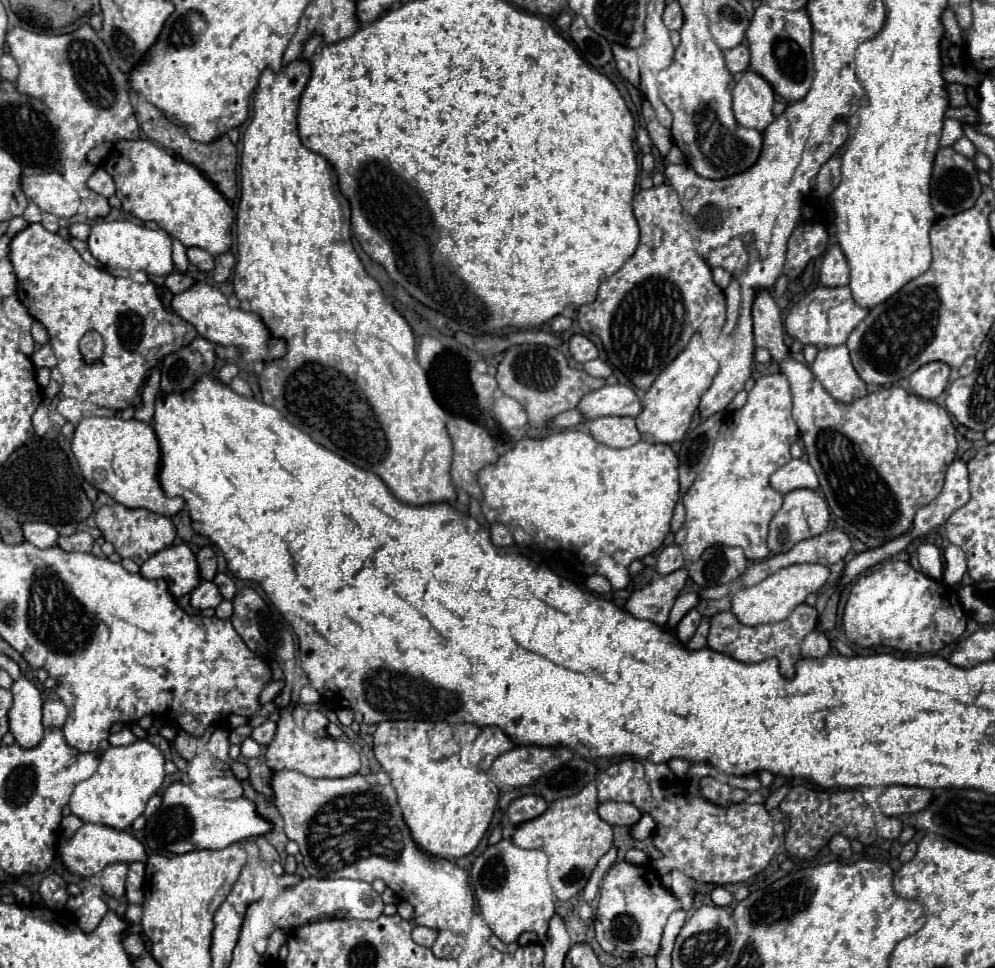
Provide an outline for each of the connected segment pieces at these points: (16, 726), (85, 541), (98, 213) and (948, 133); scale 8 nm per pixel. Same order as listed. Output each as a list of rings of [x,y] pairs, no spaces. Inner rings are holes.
[[[26,678],[14,680],[12,686],[14,704],[10,708],[10,732],[22,748],[34,748],[42,736],[42,698],[40,690]]]
[[[74,532],[72,536],[60,536],[58,546],[64,550],[78,550],[78,552],[90,552],[94,544],[94,538],[88,532]]]
[[[88,188],[82,192],[82,204],[86,208],[89,219],[105,218],[111,210],[111,206],[104,196],[100,196]]]
[[[946,118],[946,120],[944,120],[944,132],[942,132],[939,145],[941,148],[952,146],[952,144],[954,144],[956,140],[960,140],[962,136],[964,136],[962,124],[958,124],[958,120],[954,120],[954,118]]]

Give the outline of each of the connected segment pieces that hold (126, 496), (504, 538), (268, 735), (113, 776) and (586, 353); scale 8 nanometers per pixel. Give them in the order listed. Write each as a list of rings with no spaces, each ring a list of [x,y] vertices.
[[[86,416],[72,436],[72,452],[80,464],[86,482],[110,494],[128,508],[146,508],[156,514],[174,516],[182,510],[182,498],[168,498],[158,482],[160,444],[154,428],[140,420],[124,420],[120,416]]]
[[[494,524],[492,526],[492,542],[496,546],[510,546],[514,542],[510,528],[506,524]]]
[[[266,720],[264,724],[252,730],[252,740],[256,740],[258,744],[270,744],[274,734],[276,734],[276,724],[272,720]]]
[[[136,740],[126,746],[110,746],[100,756],[100,766],[92,778],[76,784],[70,796],[70,810],[82,822],[106,824],[116,830],[126,830],[144,812],[144,806],[152,794],[164,782],[164,754],[148,740]]]
[[[574,334],[572,338],[570,338],[570,354],[574,356],[574,360],[578,360],[578,362],[588,362],[588,360],[592,360],[592,358],[596,358],[598,356],[598,348],[596,348],[596,344],[592,342],[592,340],[588,340],[586,336],[582,336],[582,334]]]

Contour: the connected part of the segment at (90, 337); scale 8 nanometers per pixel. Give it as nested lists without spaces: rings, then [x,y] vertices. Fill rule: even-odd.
[[[94,330],[86,332],[86,336],[82,338],[82,346],[80,346],[80,352],[84,356],[86,362],[96,362],[102,358],[102,352],[104,352],[104,342],[102,342],[102,336]]]

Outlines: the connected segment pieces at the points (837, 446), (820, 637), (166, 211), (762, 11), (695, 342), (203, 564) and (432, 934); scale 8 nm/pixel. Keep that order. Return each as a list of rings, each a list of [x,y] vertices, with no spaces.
[[[768,290],[758,292],[758,296],[754,298],[752,318],[754,318],[756,346],[766,348],[772,354],[772,358],[780,360],[782,372],[790,380],[792,398],[794,398],[792,416],[800,428],[802,440],[806,444],[808,462],[812,464],[812,468],[816,470],[816,474],[820,478],[820,490],[822,490],[830,510],[838,518],[850,522],[852,526],[856,526],[858,530],[862,530],[864,534],[868,534],[872,538],[892,540],[892,538],[908,532],[916,510],[926,506],[930,500],[934,500],[938,496],[938,492],[942,490],[942,484],[946,478],[946,468],[957,456],[956,427],[948,410],[934,404],[932,400],[926,400],[912,392],[906,392],[900,386],[882,388],[882,390],[870,392],[858,400],[852,400],[850,404],[842,404],[840,400],[834,400],[822,388],[822,384],[816,380],[816,376],[812,374],[812,370],[806,364],[790,358],[788,348],[784,344],[784,328],[782,328],[780,308]]]
[[[814,630],[810,632],[804,642],[802,642],[802,658],[818,658],[818,656],[828,656],[832,650],[830,640],[826,638],[826,634]]]
[[[120,140],[110,156],[110,166],[110,174],[116,182],[116,196],[122,200],[126,212],[144,222],[156,222],[186,248],[206,248],[213,256],[229,251],[233,241],[230,228],[234,212],[226,198],[194,164],[170,156],[150,140]]]
[[[760,4],[752,16],[746,30],[750,46],[750,68],[758,72],[774,92],[786,102],[796,102],[804,98],[812,86],[814,60],[812,60],[812,28],[806,8],[802,12],[786,12],[782,8],[770,8]]]
[[[692,336],[688,346],[660,372],[660,376],[654,380],[652,388],[646,392],[642,400],[644,410],[636,418],[642,438],[648,442],[666,442],[666,444],[678,442],[686,434],[692,416],[698,408],[700,396],[708,390],[716,372],[718,372],[718,362],[706,352],[702,338]]]
[[[210,546],[206,548],[200,548],[198,554],[196,554],[196,560],[198,560],[198,568],[200,568],[200,578],[204,580],[214,580],[216,576],[216,554]]]
[[[416,926],[412,930],[412,938],[418,942],[418,944],[424,944],[424,946],[432,946],[434,940],[436,940],[438,932],[432,930],[432,928],[426,928],[426,926]]]

